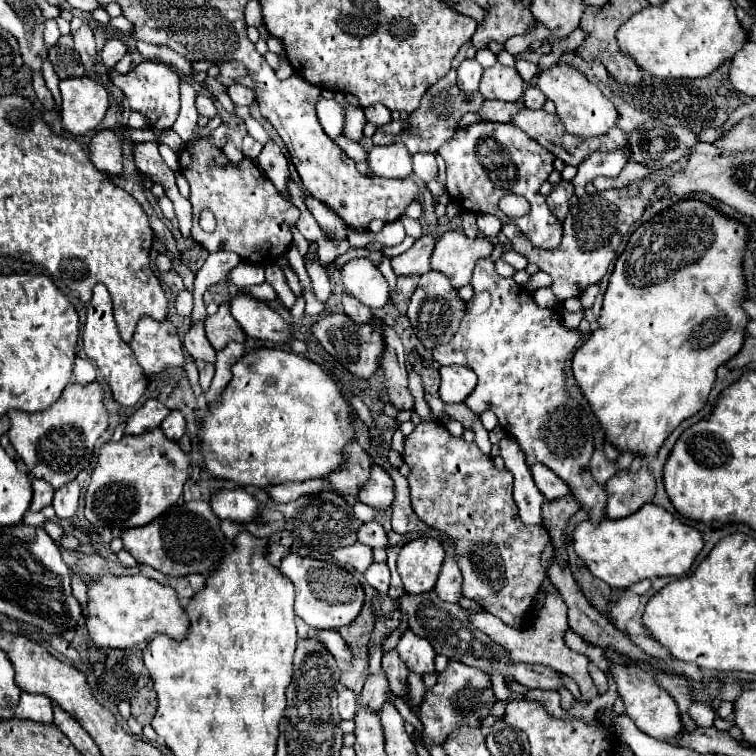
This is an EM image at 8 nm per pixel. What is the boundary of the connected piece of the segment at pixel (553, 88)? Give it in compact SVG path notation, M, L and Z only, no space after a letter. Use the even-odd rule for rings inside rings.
M563 61L551 65L549 69L543 69L539 73L537 87L545 93L547 99L551 99L555 103L557 117L563 121L563 127L567 129L567 133L571 133L575 137L583 137L583 139L601 137L617 121L617 111L615 111L613 103L599 91L599 87L589 83L575 67L563 63Z

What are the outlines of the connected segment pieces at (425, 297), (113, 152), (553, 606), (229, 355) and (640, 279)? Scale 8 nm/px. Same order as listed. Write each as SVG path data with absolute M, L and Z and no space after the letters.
M429 271L425 275L421 275L419 279L419 285L409 301L409 311L407 311L407 317L411 321L411 327L415 331L415 335L419 337L419 341L427 347L427 349L433 349L435 345L441 345L441 343L447 343L453 333L457 331L461 319L463 319L463 313L465 313L465 301L459 297L459 293L451 287L449 279L439 273L439 271Z
M101 131L91 139L91 161L109 175L121 175L121 141L111 131Z
M551 585L551 589L547 591L547 597L545 597L545 605L541 607L541 611L537 611L535 615L535 621L531 627L527 629L511 629L507 627L503 621L499 621L495 615L491 615L489 611L481 611L481 613L469 613L469 619L471 623L481 629L483 633L487 633L495 643L499 643L501 647L505 647L511 655L511 659L517 663L541 663L541 665L547 665L559 673L565 673L569 677L573 677L579 685L579 691L583 695L583 699L595 699L597 697L597 689L589 677L589 671L587 671L587 657L581 655L581 653L575 653L571 651L565 641L563 641L563 633L567 629L567 605L563 601L563 597L559 595L557 587Z
M229 343L223 351L217 353L217 359L215 359L215 377L213 377L213 383L211 383L209 391L205 393L209 403L219 399L223 387L231 379L231 365L235 361L239 361L241 355L243 355L243 345L239 345L239 343Z
M679 201L671 207L667 207L653 219L641 223L629 237L629 243L627 243L625 251L619 255L615 269L609 277L609 285L607 285L607 291L603 297L603 307L601 307L599 319L597 319L599 329L595 329L589 335L589 339L577 349L573 363L571 363L573 377L575 377L583 397L589 401L589 407L593 409L593 413L605 433L605 439L613 447L617 447L621 453L633 453L637 457L655 455L659 451L659 447L663 445L663 441L675 431L675 427L681 421L689 419L699 409L703 409L703 405L709 397L709 391L715 383L715 369L719 365L723 365L725 361L729 361L741 349L743 339L745 339L745 325L749 321L747 313L739 305L739 299L745 295L745 277L743 277L743 269L741 269L745 241L747 241L747 229L741 223L719 215L715 209L711 209L699 201Z

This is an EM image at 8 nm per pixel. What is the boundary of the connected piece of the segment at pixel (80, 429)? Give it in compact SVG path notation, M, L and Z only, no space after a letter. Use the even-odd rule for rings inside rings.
M69 383L49 409L39 413L9 411L7 415L11 419L11 429L7 435L13 449L23 459L29 473L33 473L37 479L47 481L53 485L53 489L59 489L65 483L73 481L81 469L89 467L95 443L107 427L107 411L99 383Z

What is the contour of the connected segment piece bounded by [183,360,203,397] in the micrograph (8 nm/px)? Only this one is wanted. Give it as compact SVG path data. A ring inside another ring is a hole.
M186 360L183 369L187 373L187 376L194 391L194 395L196 397L201 396L203 394L203 390L201 389L201 386L199 384L199 374L195 362L191 360Z

